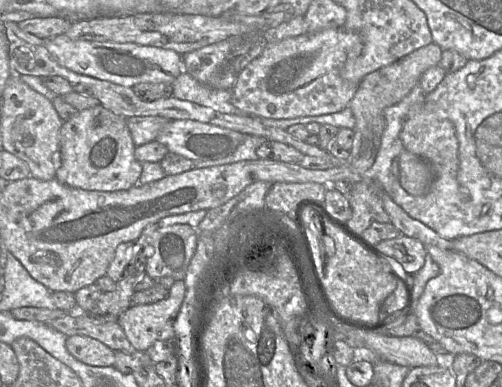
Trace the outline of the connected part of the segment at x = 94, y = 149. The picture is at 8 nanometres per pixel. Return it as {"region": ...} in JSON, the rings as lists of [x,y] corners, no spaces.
{"region":[[[96,105],[78,111],[62,124],[59,134],[61,166],[55,179],[68,187],[115,192],[128,190],[138,183],[142,165],[135,156],[133,142],[126,118],[116,115],[103,106]]]}

